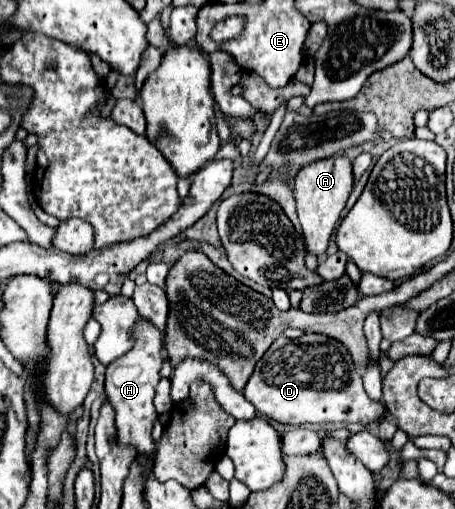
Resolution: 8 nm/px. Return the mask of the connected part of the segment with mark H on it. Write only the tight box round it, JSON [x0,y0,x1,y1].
[105,318,163,454]

